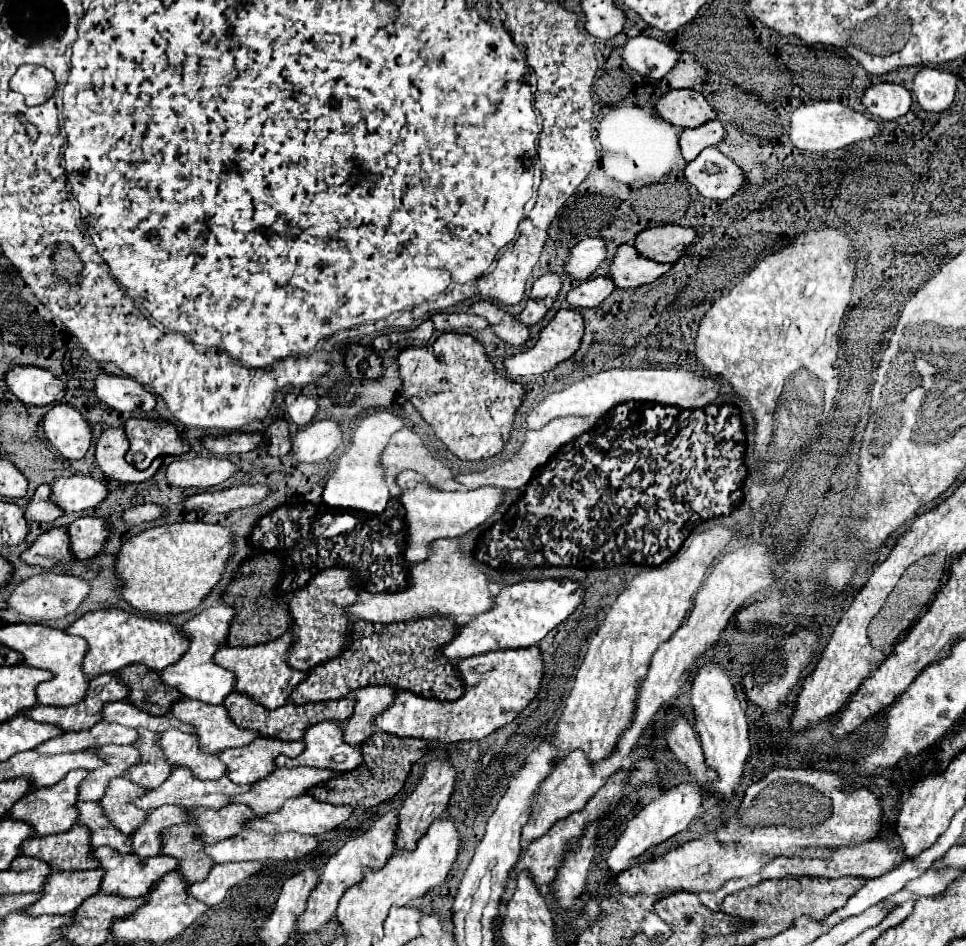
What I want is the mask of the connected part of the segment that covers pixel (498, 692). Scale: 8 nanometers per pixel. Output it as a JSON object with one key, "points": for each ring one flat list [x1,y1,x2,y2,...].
{"points":[[517,649,517,651,493,651,475,655,457,663,457,671,465,681,465,695,457,701,425,699,409,691,397,691,393,705,375,719,379,731,415,737,437,743,479,741,497,729,511,723,527,705,537,697,541,689,541,677,545,673,541,649]]}

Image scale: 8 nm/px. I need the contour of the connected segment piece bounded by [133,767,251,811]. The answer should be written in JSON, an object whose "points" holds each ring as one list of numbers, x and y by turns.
{"points":[[177,767,177,769,173,769,171,777,161,787,147,791,141,799,133,799,133,803,141,809,147,809,147,811,161,807,161,805,179,805,179,807,187,807,187,809,193,809,193,807,221,809,221,807,229,805,231,799,235,795,239,795,241,791,249,791,249,787,251,785,233,785,233,781,229,777,221,777,217,781,201,781,195,775,191,775,187,767]]}

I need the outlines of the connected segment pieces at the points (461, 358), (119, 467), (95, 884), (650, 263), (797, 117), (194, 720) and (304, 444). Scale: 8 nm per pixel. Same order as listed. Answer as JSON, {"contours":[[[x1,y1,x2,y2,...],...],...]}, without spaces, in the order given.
{"contours":[[[443,333,429,347,405,349,399,355,399,369,407,399,451,453,459,459,479,461,503,451,527,389,499,375,477,339,463,333]],[[123,427,103,431,103,435,97,441,95,457,97,457,97,465,103,469,103,473,109,479,115,479,121,483,143,483,143,481,149,481,163,465,163,457,157,457,149,469,139,471,125,461,127,451,129,451,129,439]],[[91,869,91,871,53,871,47,877,47,883,43,887,43,897,35,905,31,905,29,909,25,909,23,913,35,915,35,917,43,915,43,913,49,913,49,915,75,913,79,909,79,905,87,897,97,895,99,885,101,885,101,869]],[[621,245,611,263,611,279,617,287,641,287,657,281,663,273,671,269,671,263,657,263,653,259,645,259,633,245]],[[815,101,801,105,791,117,791,133,789,139,795,147,803,149,803,145,811,145,813,153,829,153,835,149,843,149,847,145,859,143,863,139,873,139,881,135,881,127,877,121,857,113,837,101]],[[183,699,171,707,171,715,191,723,197,729,201,751,219,753,231,747,243,747,261,737,257,731,237,727,223,705,207,705,195,699]],[[315,421,293,437,291,457,303,463,325,461,343,443,343,429,335,421]]]}

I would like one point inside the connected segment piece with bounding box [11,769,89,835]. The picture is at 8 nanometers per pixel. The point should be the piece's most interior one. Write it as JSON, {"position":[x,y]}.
{"position":[48,810]}

